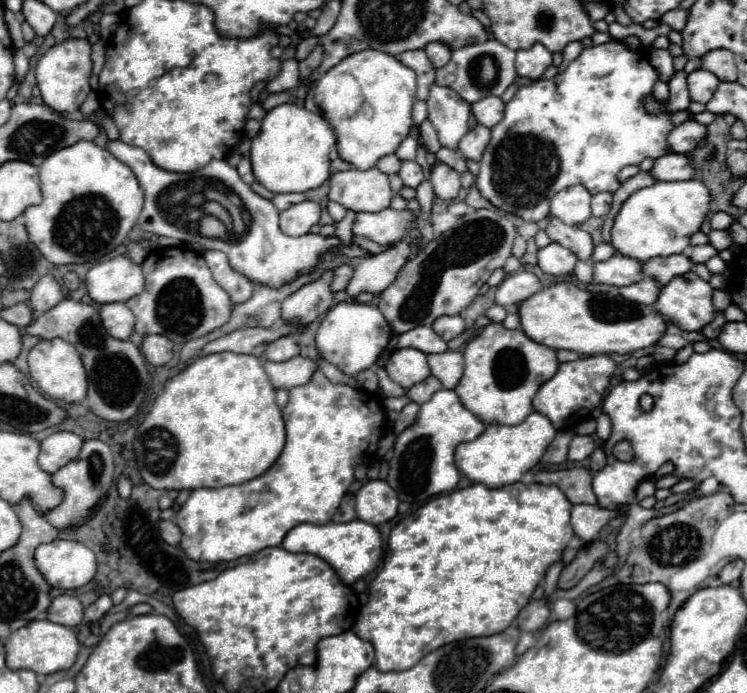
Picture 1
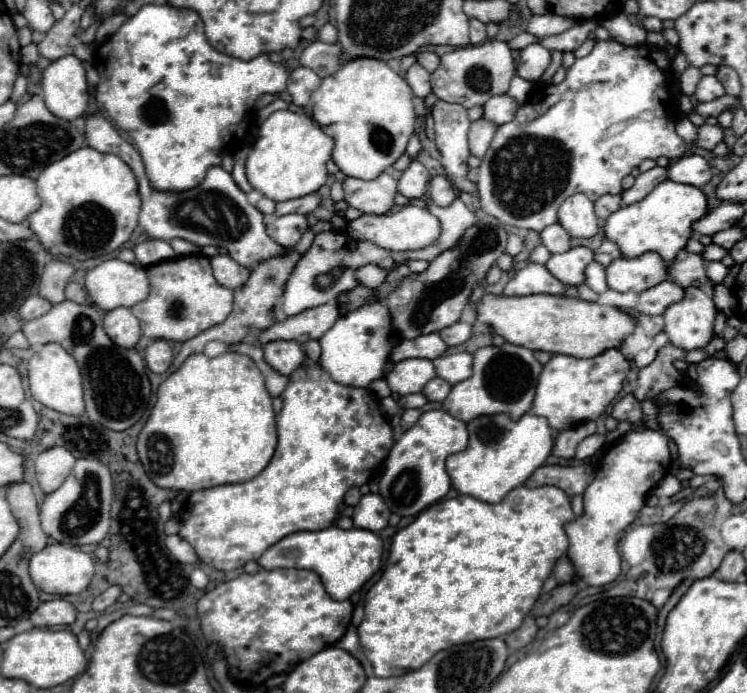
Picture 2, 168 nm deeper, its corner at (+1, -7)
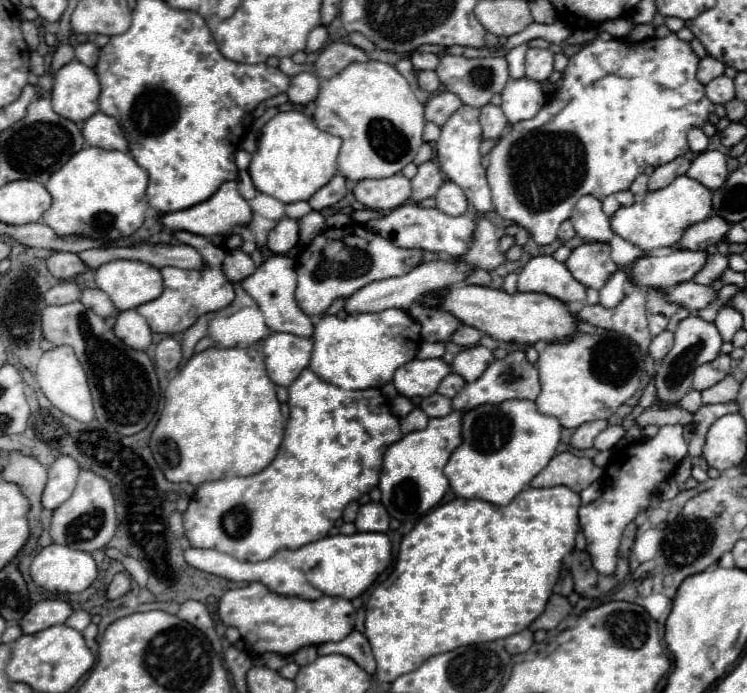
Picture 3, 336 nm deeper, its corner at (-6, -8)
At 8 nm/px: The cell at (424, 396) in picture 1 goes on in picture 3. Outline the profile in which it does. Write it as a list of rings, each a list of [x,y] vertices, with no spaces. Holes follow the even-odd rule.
[[[449,373],[441,383],[439,383],[439,389],[437,393],[445,395],[445,397],[455,397],[461,389],[465,387],[465,379],[457,373]]]

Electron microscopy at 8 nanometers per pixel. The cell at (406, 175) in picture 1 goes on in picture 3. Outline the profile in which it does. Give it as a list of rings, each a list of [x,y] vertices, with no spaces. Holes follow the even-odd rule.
[[[427,161],[427,163],[419,165],[417,175],[411,179],[411,185],[413,185],[411,201],[419,203],[419,201],[423,201],[427,197],[435,197],[437,189],[441,187],[441,183],[443,183],[443,173],[437,167],[437,163]]]

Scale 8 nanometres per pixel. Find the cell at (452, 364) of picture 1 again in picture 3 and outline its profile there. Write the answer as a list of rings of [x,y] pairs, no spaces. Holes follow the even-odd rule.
[[[475,345],[471,349],[457,353],[451,363],[451,369],[457,371],[457,375],[461,375],[465,381],[473,381],[473,379],[479,379],[481,373],[493,361],[495,361],[495,357],[493,357],[491,349],[487,349],[483,345]]]

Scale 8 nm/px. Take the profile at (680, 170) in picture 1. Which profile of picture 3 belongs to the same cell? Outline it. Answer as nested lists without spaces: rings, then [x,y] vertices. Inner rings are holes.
[[[703,151],[691,163],[687,175],[693,177],[693,179],[697,179],[699,183],[703,183],[705,187],[709,187],[711,191],[719,189],[725,183],[727,175],[729,175],[725,155],[721,151]]]

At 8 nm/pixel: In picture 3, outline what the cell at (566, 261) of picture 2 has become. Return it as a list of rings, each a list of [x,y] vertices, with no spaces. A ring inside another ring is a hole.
[[[583,243],[573,249],[571,257],[567,259],[567,267],[577,281],[585,287],[603,287],[607,279],[619,269],[611,261],[611,247],[609,243]]]

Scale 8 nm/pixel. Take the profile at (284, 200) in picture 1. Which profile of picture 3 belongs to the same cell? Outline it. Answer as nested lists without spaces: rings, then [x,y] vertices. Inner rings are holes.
[[[335,175],[327,185],[323,185],[311,199],[309,205],[315,211],[325,211],[327,207],[339,203],[347,195],[347,179],[343,175]]]

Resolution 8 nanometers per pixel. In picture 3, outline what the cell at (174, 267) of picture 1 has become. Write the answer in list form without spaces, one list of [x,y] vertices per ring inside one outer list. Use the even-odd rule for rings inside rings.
[[[173,231],[173,237],[179,239],[181,243],[197,247],[201,257],[205,259],[205,269],[201,269],[201,271],[185,271],[185,269],[177,269],[177,267],[161,269],[163,283],[165,283],[161,297],[139,305],[137,311],[147,319],[153,333],[163,333],[163,335],[181,333],[181,331],[189,329],[197,321],[199,315],[205,315],[209,311],[219,311],[235,299],[233,283],[221,271],[221,265],[225,259],[225,249],[213,245],[209,241],[209,237],[201,237],[201,235],[195,235],[189,231]]]

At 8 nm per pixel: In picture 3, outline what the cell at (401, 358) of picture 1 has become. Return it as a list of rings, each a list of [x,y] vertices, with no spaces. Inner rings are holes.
[[[413,359],[395,371],[393,385],[409,399],[429,397],[437,391],[441,379],[449,375],[449,371],[451,367],[443,359]]]

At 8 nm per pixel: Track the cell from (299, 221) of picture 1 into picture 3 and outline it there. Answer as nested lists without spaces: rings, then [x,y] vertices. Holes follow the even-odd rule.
[[[281,219],[275,229],[269,231],[269,237],[267,237],[267,247],[271,253],[277,253],[277,255],[285,255],[289,253],[295,245],[297,245],[297,239],[299,239],[299,227],[297,227],[297,221],[295,219]]]

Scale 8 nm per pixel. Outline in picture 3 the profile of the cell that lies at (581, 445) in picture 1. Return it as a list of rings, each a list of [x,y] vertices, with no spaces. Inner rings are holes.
[[[609,425],[605,431],[601,431],[597,437],[595,437],[595,449],[599,451],[605,451],[605,449],[611,449],[617,445],[617,441],[625,435],[625,429],[621,425]]]

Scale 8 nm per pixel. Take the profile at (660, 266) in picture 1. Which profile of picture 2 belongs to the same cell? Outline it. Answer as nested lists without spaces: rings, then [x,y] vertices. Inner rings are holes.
[[[690,254],[684,260],[674,260],[668,266],[668,278],[678,286],[702,286],[706,278],[706,262],[700,254]]]

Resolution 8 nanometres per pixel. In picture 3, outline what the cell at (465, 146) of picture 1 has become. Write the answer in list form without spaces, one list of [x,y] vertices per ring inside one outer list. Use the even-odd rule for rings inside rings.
[[[487,103],[481,107],[481,127],[483,127],[483,137],[485,139],[497,139],[503,135],[507,129],[507,119],[503,115],[503,109],[499,105]]]

